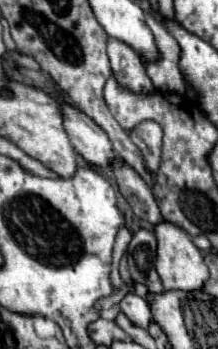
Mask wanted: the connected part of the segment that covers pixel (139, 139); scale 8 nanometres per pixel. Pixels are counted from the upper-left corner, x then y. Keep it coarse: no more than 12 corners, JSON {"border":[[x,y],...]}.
{"border":[[155,121],[129,131],[151,173],[159,167],[163,131]]}

